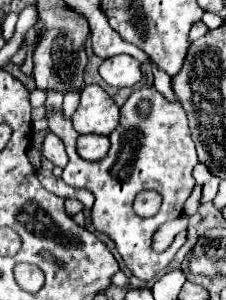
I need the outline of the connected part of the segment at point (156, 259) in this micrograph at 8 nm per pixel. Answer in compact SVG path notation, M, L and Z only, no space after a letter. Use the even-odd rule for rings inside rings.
M143 87L133 91L125 101L125 105L121 107L121 121L119 121L121 129L115 129L111 133L111 149L107 157L95 163L85 161L77 155L75 141L79 133L73 129L71 121L63 117L61 103L63 103L63 95L55 91L47 93L45 105L47 109L55 111L53 119L49 119L49 129L65 143L69 155L69 163L63 169L63 181L71 187L83 187L95 195L95 205L91 209L91 223L95 231L105 233L109 239L113 239L119 255L123 257L125 265L131 269L135 277L139 277L141 281L151 281L153 277L161 275L161 271L171 263L179 247L185 243L185 239L177 237L175 243L171 243L165 251L157 253L151 247L153 235L165 221L171 221L183 213L183 203L187 201L187 197L195 187L195 179L191 177L191 171L199 163L199 159L195 153L195 143L189 133L187 115L181 103L169 103L153 87ZM141 99L153 99L153 111L147 119L137 115L137 103ZM145 189L159 191L159 195L163 197L159 213L149 219L141 219L133 211L133 201L137 193Z

